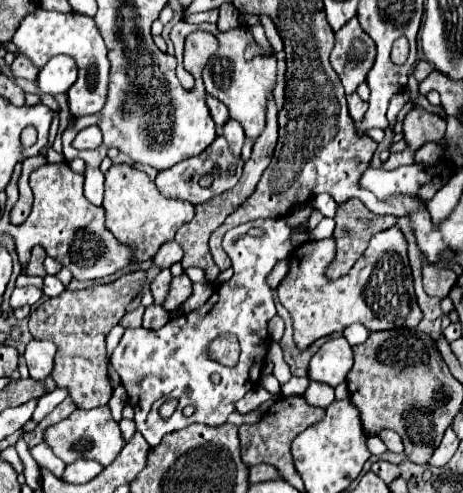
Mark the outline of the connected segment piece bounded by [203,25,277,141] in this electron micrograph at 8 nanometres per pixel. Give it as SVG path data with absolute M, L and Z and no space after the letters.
M245 25L229 31L219 31L215 33L215 37L219 39L219 51L203 69L205 89L211 97L217 97L221 103L227 105L231 119L239 121L245 137L255 141L265 129L267 101L273 95L273 87L277 83L277 59L269 55L257 55L251 61L245 61L245 49L253 43L253 35Z

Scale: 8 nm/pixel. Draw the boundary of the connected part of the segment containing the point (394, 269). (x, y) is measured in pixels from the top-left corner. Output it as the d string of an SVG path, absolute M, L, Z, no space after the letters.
M397 225L375 233L353 269L337 281L329 281L325 277L325 267L333 255L333 237L313 241L311 255L303 255L303 245L295 247L289 255L289 273L277 287L279 301L291 313L295 331L293 341L299 351L305 351L311 343L325 335L343 331L351 323L363 323L369 331L383 331L397 327L415 327L421 321L421 309L417 307L407 257L407 239Z

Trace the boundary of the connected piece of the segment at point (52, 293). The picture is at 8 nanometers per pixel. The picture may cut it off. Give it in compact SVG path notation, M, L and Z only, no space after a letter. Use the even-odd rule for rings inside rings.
M47 275L45 277L45 285L43 285L45 297L57 297L63 289L65 289L65 285L55 275Z

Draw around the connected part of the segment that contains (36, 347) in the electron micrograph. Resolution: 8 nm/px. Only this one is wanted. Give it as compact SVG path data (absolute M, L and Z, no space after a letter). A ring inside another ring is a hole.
M33 339L25 353L23 353L27 367L29 367L29 375L35 381L45 381L51 375L53 369L53 357L55 357L55 345L51 341L37 341Z

